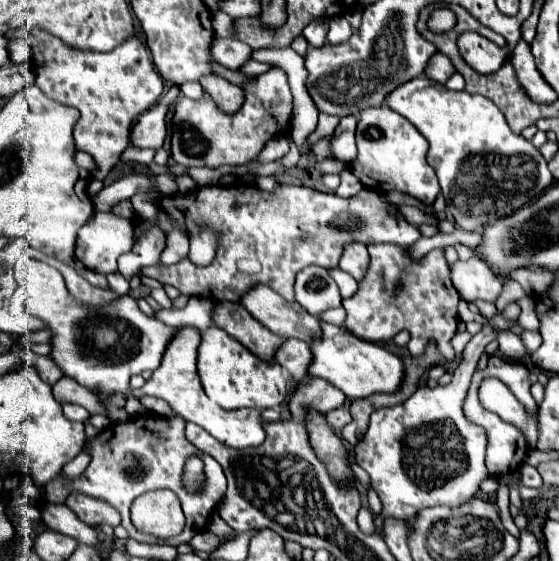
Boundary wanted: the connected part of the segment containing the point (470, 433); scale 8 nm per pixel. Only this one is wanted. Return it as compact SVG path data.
M500 313L470 339L462 351L460 365L452 373L450 385L434 389L418 387L404 403L376 409L370 415L370 427L356 445L354 457L370 475L370 485L382 501L382 511L374 515L378 535L384 533L382 525L388 517L408 519L426 507L456 507L472 499L478 493L478 485L488 477L484 467L486 431L466 419L464 399L484 347L496 339L496 329L508 329L508 323Z

